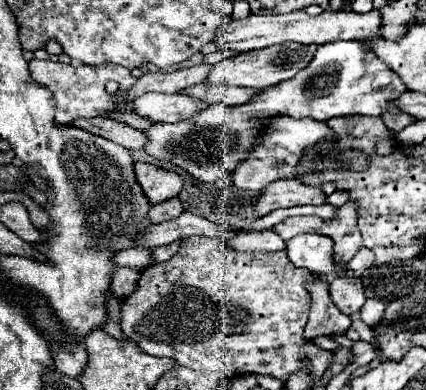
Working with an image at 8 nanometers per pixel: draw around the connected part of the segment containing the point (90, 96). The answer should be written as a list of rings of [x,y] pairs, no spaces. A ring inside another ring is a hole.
[[[33,59],[33,61],[29,61],[29,73],[35,83],[51,89],[55,103],[57,103],[57,111],[55,111],[57,125],[71,125],[79,117],[99,117],[105,111],[117,111],[115,95],[109,95],[105,91],[105,83],[117,81],[119,83],[117,93],[127,95],[129,87],[137,81],[129,69],[125,69],[121,65],[111,65],[111,63],[103,65],[103,67],[91,67],[91,65],[71,67],[71,65],[63,65],[59,61],[51,61],[51,59],[45,59],[45,61]]]

